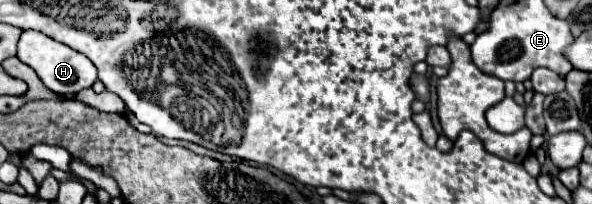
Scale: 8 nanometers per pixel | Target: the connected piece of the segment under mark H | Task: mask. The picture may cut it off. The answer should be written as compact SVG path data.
M32 30L22 32L16 56L38 74L38 78L44 82L44 86L48 86L48 90L56 94L76 94L84 88L90 88L98 78L96 66L84 54L52 40L50 36L44 36L42 32L32 32Z

